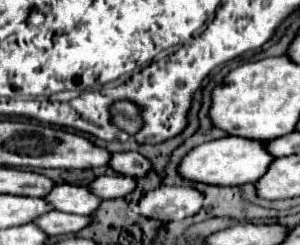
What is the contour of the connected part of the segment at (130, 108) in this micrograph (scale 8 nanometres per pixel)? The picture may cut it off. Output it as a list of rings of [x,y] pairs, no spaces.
[[[121,101],[113,105],[113,115],[115,115],[115,125],[121,127],[127,133],[137,133],[141,129],[141,117],[139,117],[139,109],[129,103],[129,101]]]

